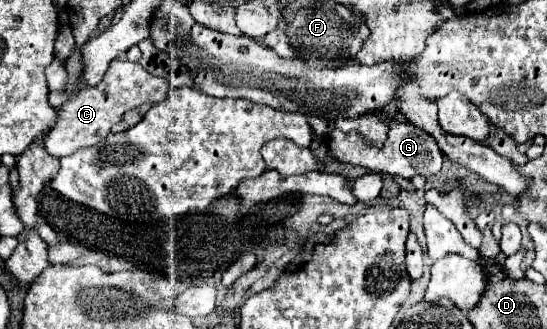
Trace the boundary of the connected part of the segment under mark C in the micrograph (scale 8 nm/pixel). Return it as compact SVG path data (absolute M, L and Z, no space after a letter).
M76 45L76 53L72 53L66 59L66 71L68 71L68 83L64 91L68 91L68 101L60 107L60 121L56 127L42 139L44 149L52 157L66 157L70 153L76 153L82 147L90 147L106 139L112 125L116 125L122 115L130 109L136 109L144 103L158 103L168 97L170 83L164 77L156 77L146 73L139 63L120 61L111 62L103 80L95 87L88 87L80 83L80 49L84 45Z

